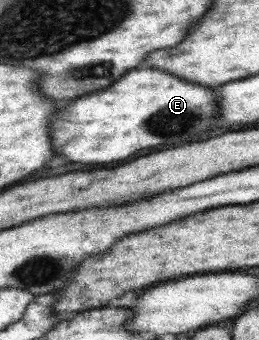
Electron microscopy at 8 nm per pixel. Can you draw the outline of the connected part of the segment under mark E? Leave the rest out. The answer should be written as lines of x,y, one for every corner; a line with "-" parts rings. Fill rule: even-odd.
140,65
99,91
66,105
50,123
56,155
74,163
122,161
142,149
170,149
196,142
196,135
210,131
217,123
214,91
164,70

